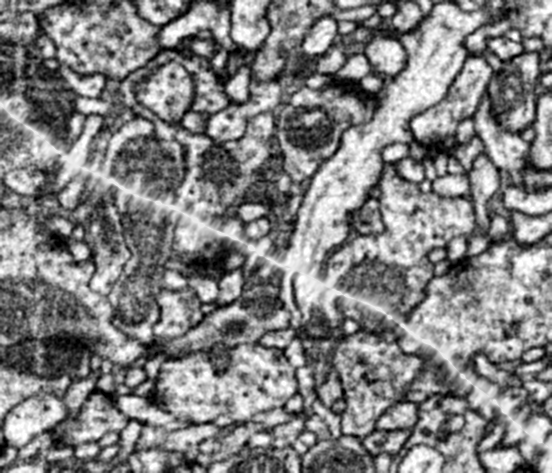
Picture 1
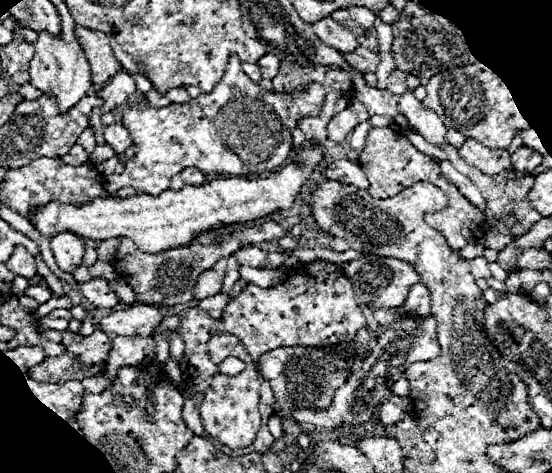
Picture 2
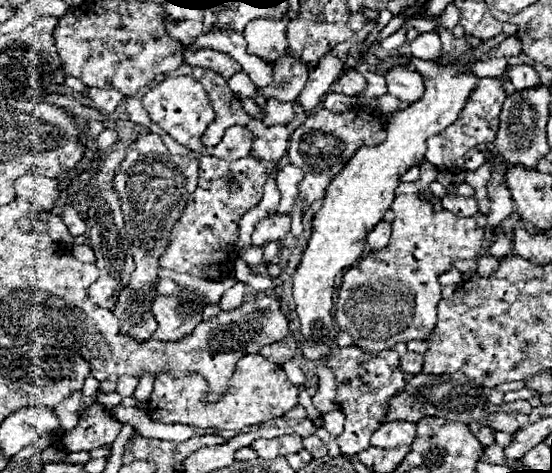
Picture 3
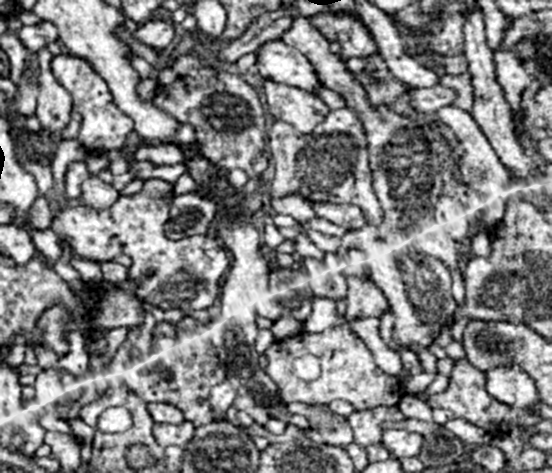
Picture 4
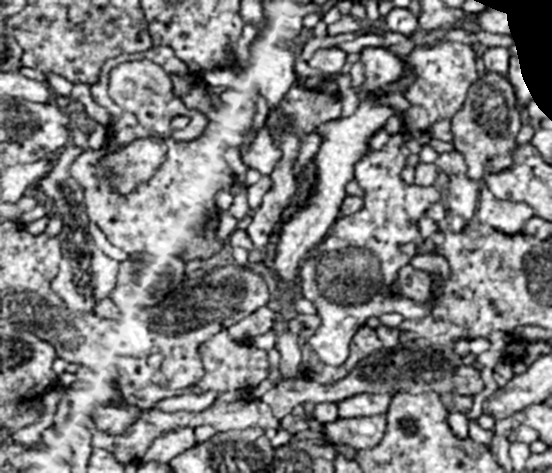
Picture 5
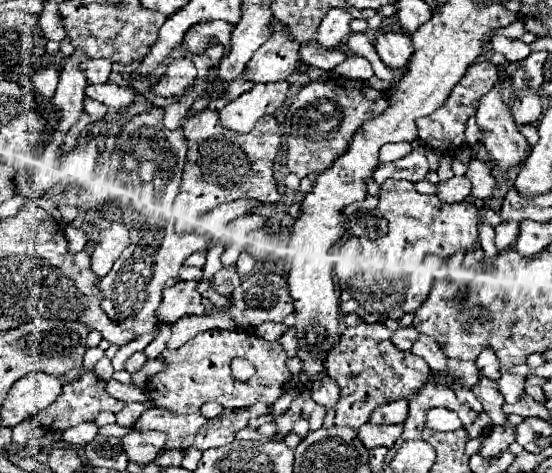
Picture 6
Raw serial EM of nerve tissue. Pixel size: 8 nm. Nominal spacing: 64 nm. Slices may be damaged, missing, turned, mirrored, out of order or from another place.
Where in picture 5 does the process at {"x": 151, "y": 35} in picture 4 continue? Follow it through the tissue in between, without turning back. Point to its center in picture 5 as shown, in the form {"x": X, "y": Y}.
{"x": 380, "y": 67}

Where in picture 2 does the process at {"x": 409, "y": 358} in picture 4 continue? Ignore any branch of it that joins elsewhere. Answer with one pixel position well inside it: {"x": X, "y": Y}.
{"x": 479, "y": 265}

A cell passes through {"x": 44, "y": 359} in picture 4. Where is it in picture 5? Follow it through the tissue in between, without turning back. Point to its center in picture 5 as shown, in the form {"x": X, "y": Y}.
{"x": 543, "y": 277}

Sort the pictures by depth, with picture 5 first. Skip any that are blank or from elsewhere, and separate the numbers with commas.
5, 2, 3, 1, 6, 4

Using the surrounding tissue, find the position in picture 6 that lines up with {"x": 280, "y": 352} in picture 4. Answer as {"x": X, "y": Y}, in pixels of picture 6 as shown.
{"x": 270, "y": 353}

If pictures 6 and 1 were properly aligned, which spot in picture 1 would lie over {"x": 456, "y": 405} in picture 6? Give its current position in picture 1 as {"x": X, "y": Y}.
{"x": 462, "y": 406}

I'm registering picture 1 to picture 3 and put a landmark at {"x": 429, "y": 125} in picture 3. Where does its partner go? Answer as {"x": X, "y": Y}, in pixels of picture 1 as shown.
{"x": 416, "y": 104}

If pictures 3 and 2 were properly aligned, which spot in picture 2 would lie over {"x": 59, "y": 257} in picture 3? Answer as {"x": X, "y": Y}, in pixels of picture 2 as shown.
{"x": 423, "y": 403}

